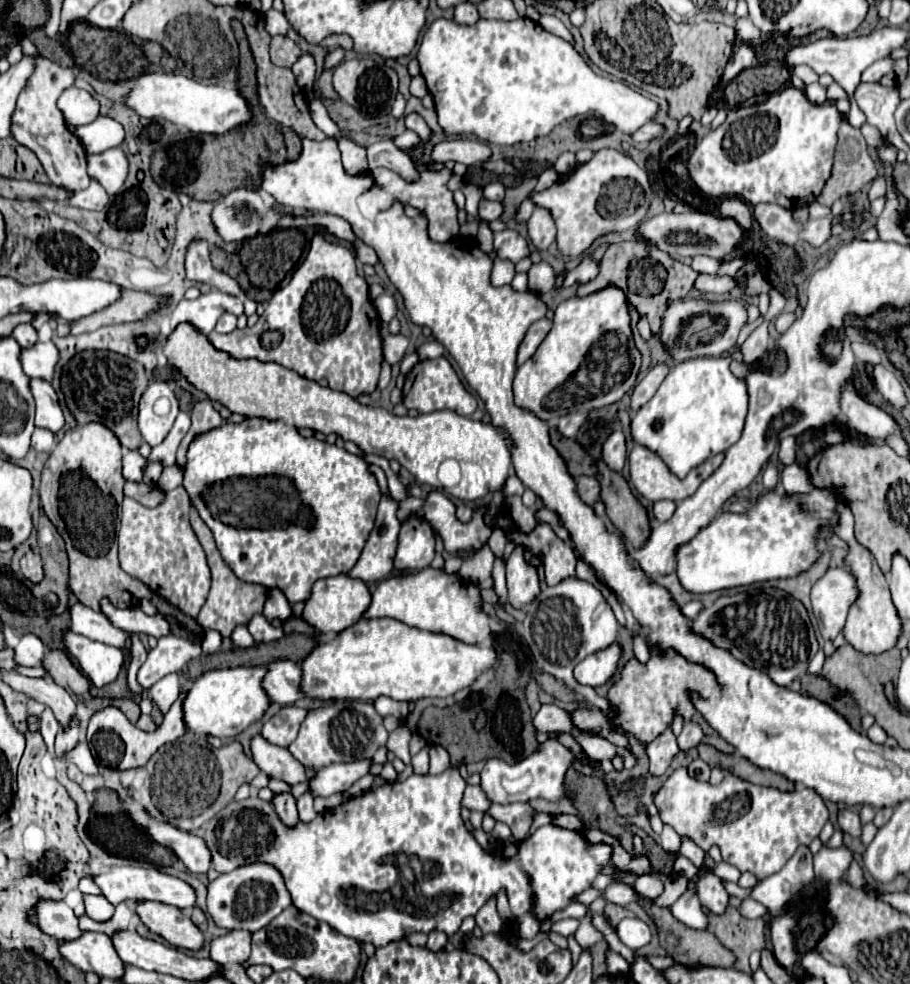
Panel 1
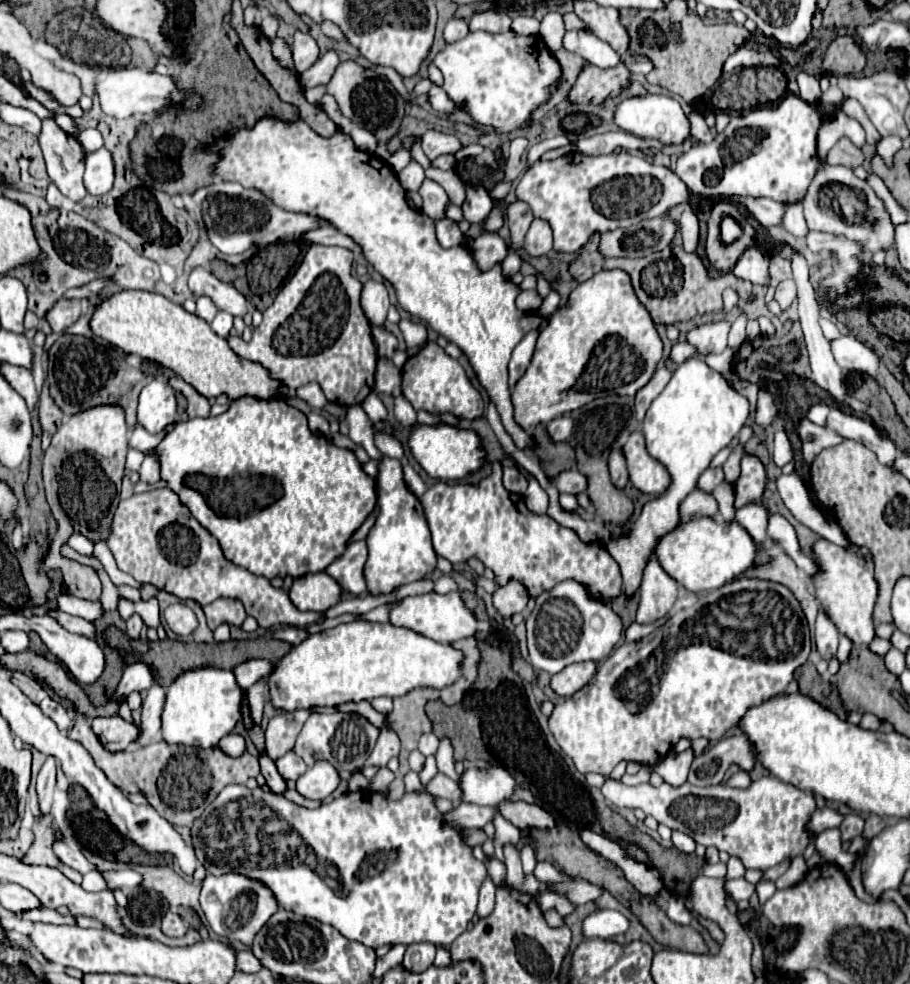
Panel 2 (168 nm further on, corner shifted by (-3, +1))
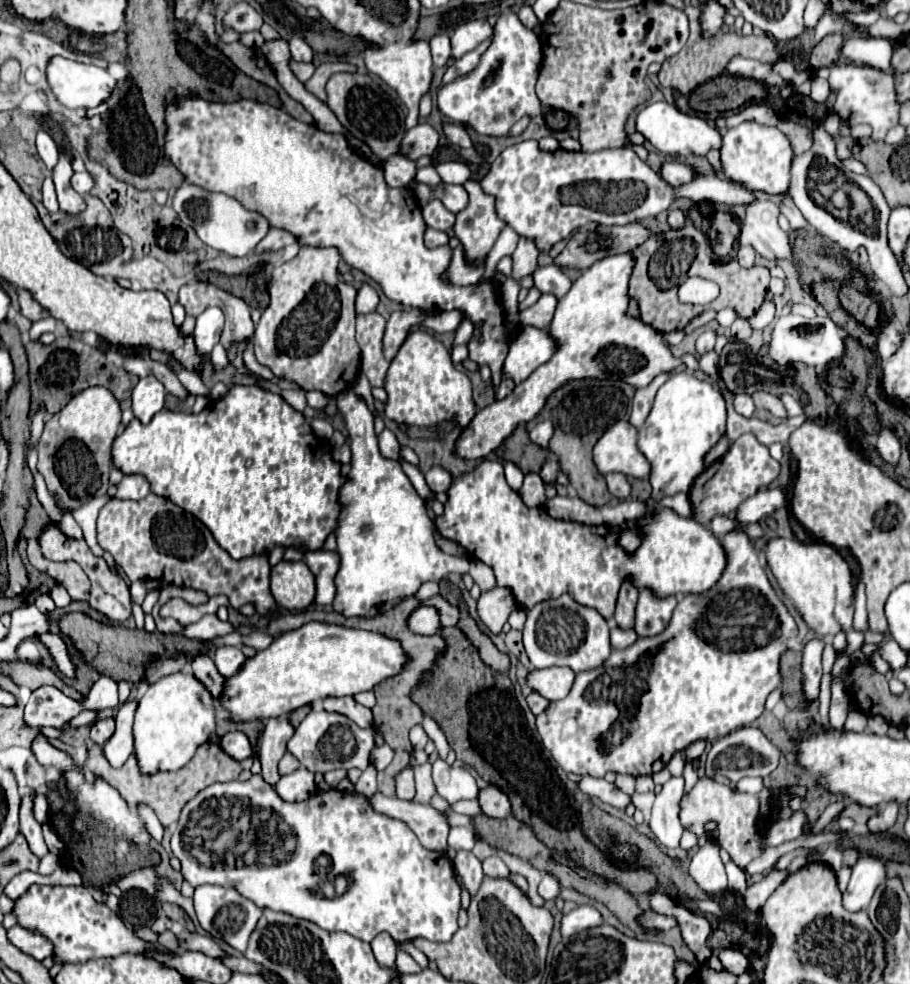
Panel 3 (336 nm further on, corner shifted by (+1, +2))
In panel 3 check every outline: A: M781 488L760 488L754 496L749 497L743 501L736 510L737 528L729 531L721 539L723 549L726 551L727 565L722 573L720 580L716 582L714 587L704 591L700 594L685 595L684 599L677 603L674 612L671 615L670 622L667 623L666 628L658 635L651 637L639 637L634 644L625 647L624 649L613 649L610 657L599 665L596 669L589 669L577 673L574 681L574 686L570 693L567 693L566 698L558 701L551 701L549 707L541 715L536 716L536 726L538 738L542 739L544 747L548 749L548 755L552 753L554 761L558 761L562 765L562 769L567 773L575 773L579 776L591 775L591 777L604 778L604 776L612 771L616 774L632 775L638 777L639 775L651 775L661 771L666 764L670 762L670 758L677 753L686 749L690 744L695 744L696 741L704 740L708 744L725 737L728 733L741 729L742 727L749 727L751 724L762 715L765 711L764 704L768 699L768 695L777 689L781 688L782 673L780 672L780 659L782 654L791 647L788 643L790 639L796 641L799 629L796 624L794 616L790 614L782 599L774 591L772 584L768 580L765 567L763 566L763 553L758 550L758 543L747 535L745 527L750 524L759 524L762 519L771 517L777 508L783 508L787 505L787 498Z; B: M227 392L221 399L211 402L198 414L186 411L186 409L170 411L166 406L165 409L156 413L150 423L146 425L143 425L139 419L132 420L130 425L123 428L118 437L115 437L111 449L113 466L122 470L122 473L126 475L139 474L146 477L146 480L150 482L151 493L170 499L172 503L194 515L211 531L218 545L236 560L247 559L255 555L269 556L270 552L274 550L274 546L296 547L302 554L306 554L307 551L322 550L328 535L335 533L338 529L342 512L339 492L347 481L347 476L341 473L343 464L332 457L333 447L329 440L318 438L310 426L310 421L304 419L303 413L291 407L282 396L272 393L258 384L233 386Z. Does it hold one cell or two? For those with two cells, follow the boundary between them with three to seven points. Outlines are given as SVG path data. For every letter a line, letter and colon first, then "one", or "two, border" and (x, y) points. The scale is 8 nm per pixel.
A: one
B: one

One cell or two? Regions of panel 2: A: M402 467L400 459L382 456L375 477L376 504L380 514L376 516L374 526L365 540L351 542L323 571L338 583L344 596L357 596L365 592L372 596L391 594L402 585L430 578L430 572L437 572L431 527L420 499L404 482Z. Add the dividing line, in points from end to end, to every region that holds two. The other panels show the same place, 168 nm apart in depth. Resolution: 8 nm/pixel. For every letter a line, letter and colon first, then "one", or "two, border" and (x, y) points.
A: two, border (365, 540), (366, 559), (362, 567), (362, 577), (365, 582), (366, 591)

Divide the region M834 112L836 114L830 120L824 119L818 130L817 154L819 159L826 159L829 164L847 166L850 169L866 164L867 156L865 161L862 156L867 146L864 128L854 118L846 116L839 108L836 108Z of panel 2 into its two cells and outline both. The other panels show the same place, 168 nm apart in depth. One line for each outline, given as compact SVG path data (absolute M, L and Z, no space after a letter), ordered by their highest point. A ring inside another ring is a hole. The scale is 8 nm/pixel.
M836 108L834 112L836 114L830 120L824 119L818 130L817 154L819 159L825 159L828 150L838 142L839 138L848 138L861 150L867 146L866 133L862 125L854 118L846 116L839 108Z
M839 138L838 142L830 148L825 157L829 164L847 166L847 168L854 169L858 165L864 165L867 162L867 156L864 161L865 153L857 146L854 146L852 142L846 138Z

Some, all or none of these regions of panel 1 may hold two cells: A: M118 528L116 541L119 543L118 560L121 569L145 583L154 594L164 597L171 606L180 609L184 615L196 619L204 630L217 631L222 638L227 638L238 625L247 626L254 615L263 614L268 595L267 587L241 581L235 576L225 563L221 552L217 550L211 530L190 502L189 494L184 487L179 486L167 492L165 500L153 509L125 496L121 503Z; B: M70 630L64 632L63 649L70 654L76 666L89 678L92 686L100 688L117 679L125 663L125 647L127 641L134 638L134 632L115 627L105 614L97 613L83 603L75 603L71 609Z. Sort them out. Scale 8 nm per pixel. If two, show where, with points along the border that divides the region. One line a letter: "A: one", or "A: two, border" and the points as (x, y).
A: two, border (191, 503), (187, 514), (190, 529), (205, 555), (211, 575), (206, 599), (196, 618)
B: two, border (70, 630), (95, 640), (120, 648)

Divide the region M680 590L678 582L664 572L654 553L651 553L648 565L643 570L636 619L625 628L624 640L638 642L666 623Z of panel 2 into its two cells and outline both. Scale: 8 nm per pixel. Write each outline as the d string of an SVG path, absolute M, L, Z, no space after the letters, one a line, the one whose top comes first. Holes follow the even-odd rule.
M651 553L648 565L643 570L635 622L651 624L668 617L679 597L680 590L678 582L664 572L654 553Z
M667 617L651 624L637 624L633 622L633 624L625 628L624 640L627 642L638 642L638 640L642 640L648 634L654 632L661 624L666 623L666 620Z

